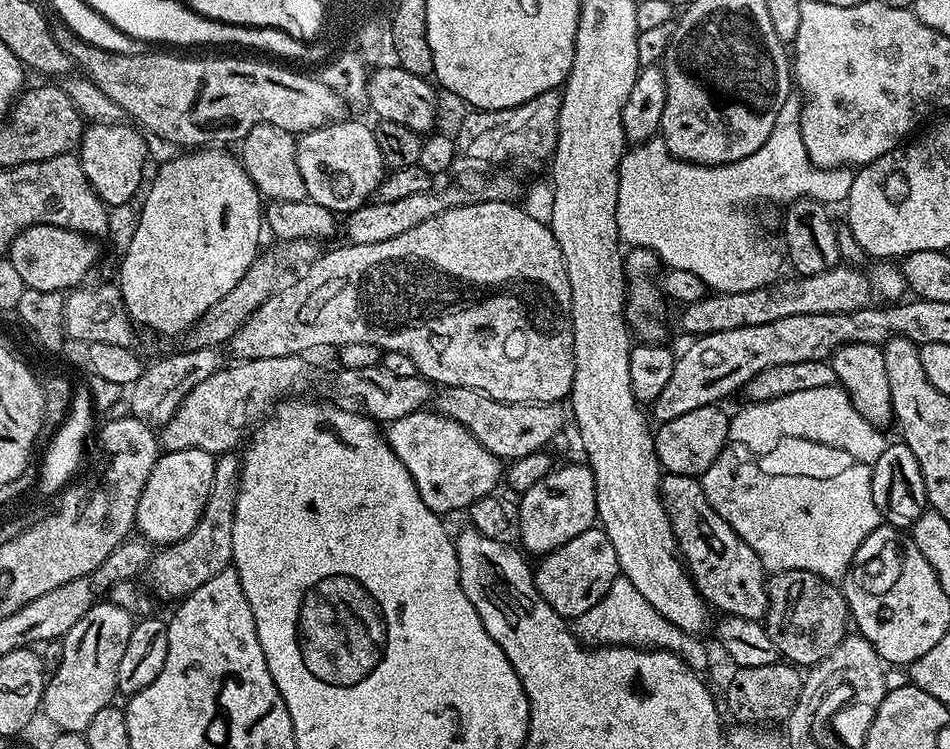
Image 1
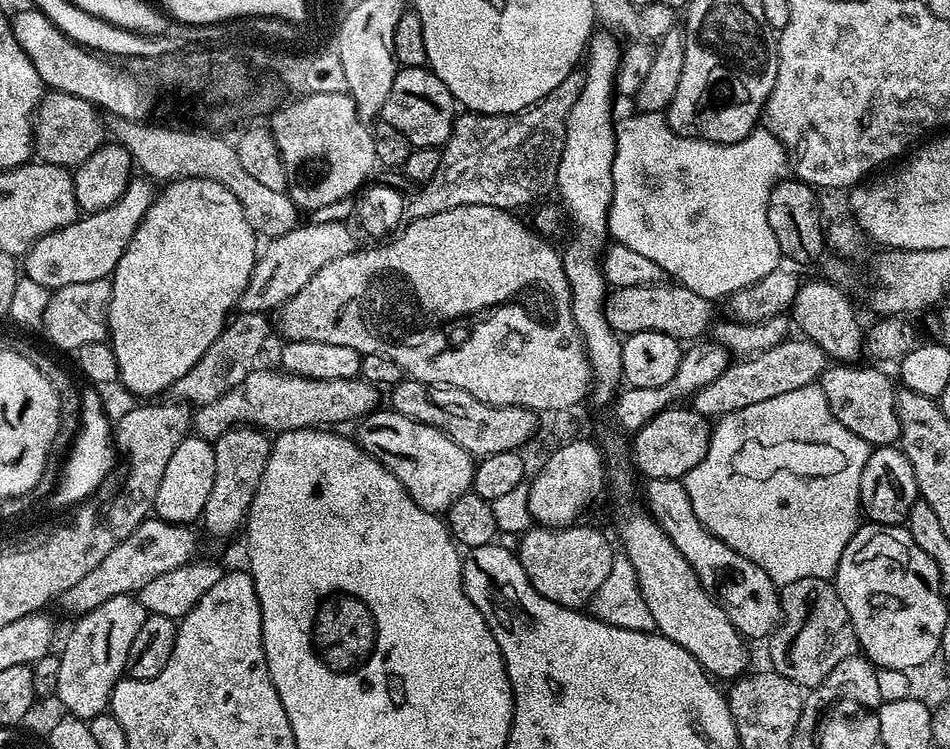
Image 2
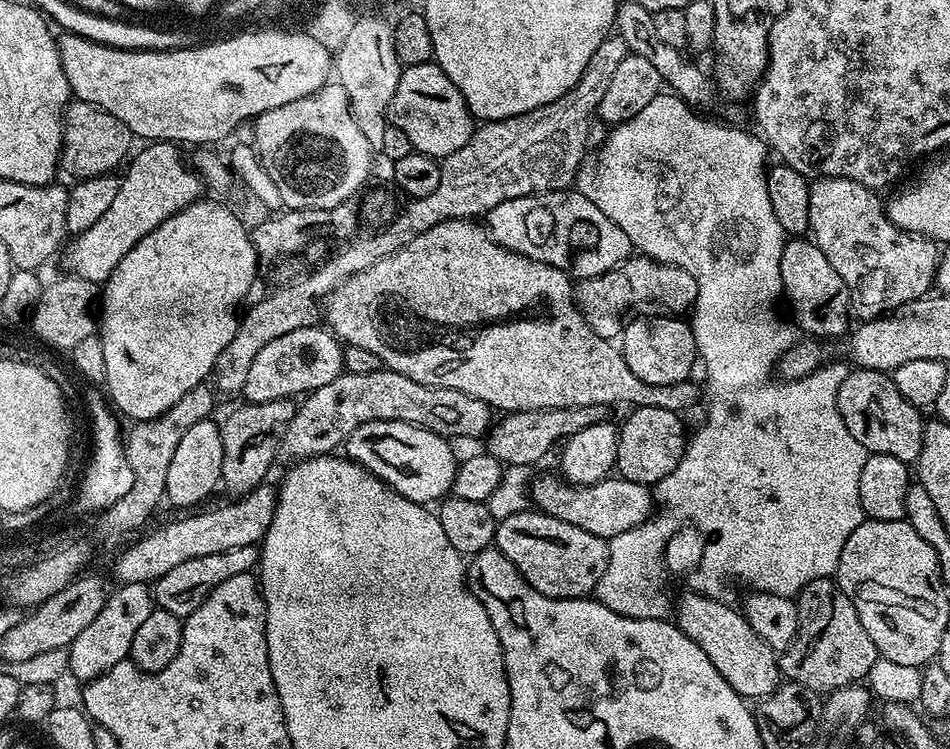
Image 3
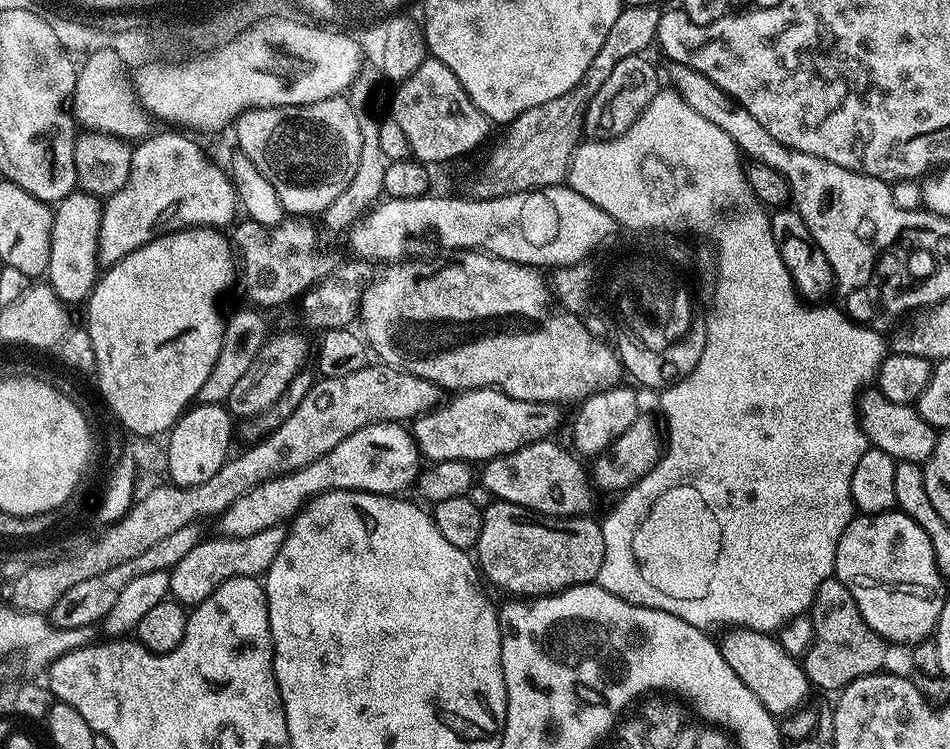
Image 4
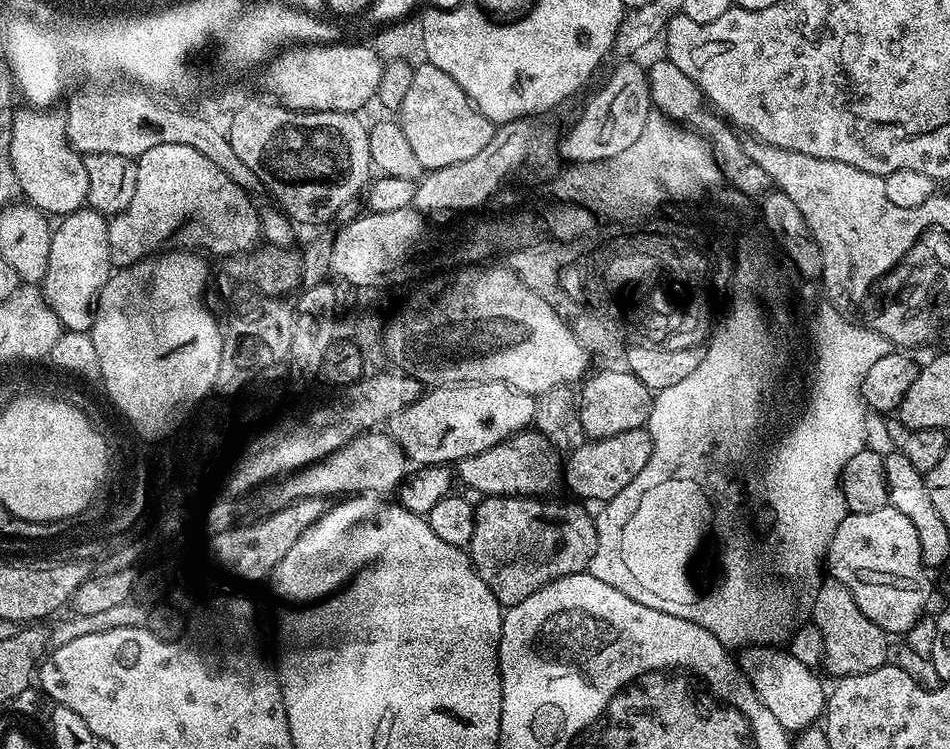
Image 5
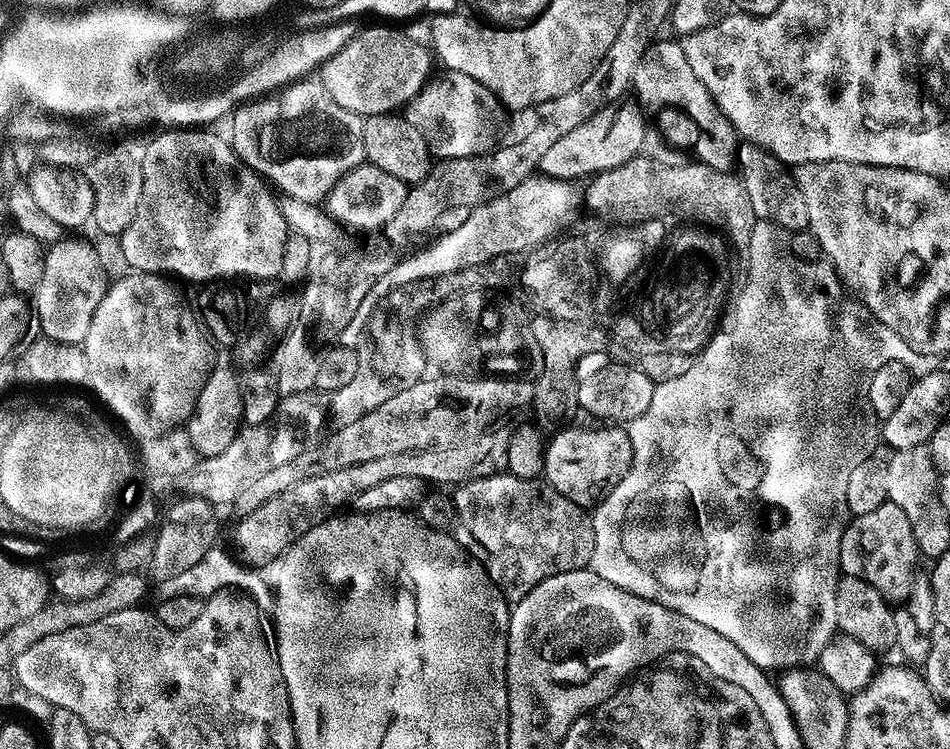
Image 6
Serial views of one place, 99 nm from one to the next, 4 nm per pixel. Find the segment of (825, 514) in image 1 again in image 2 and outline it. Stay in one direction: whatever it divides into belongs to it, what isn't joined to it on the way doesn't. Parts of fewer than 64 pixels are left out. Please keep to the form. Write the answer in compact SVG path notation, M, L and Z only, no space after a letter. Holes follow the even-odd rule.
M819 386L793 390L790 394L778 394L778 398L766 398L766 402L758 402L754 406L746 406L746 410L731 412L719 417L715 421L710 438L710 446L706 450L706 458L690 470L690 474L684 476L686 494L690 494L690 502L694 506L694 512L698 514L698 520L710 534L714 534L726 546L738 550L750 562L762 566L766 574L778 586L798 582L798 578L822 578L832 580L838 570L838 562L842 558L842 550L854 538L854 534L860 529L862 523L862 509L860 507L860 483L862 482L862 466L866 466L870 445L858 434L854 434L843 424L830 410L826 402L826 394L822 394Z

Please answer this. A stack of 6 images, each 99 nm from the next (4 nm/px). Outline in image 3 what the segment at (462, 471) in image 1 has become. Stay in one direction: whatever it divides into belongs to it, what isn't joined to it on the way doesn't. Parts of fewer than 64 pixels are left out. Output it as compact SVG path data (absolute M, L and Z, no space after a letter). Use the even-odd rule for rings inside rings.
M379 420L366 422L350 434L342 448L349 460L361 464L386 482L398 494L425 506L435 505L451 493L458 456L452 453L447 439L425 428L406 422Z

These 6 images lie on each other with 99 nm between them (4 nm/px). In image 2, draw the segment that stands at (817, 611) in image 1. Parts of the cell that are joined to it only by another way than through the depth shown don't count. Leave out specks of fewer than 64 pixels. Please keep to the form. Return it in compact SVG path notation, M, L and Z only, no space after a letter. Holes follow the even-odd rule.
M798 578L798 582L790 582L789 584L783 585L783 587L780 588L780 615L780 625L772 631L772 635L767 637L766 640L766 645L768 644L768 660L772 663L769 665L771 671L782 674L782 678L790 678L790 682L799 684L800 687L805 690L816 688L843 659L846 659L857 651L858 641L856 639L856 631L850 622L850 614L842 602L842 598L836 592L836 585L832 580L823 580L822 578Z

